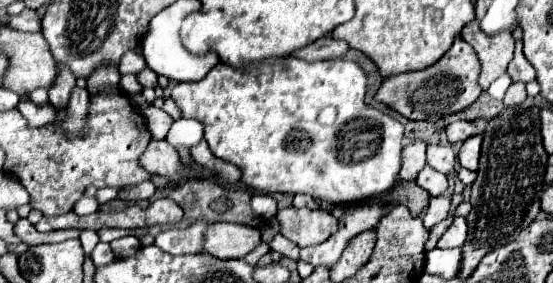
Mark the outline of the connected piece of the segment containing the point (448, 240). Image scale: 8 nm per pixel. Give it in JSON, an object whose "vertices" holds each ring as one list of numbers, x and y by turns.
{"vertices":[[454,217,452,225,446,229,446,233,440,237,438,247,440,249,450,249,450,247,462,247,466,239,466,219,464,217]]}

